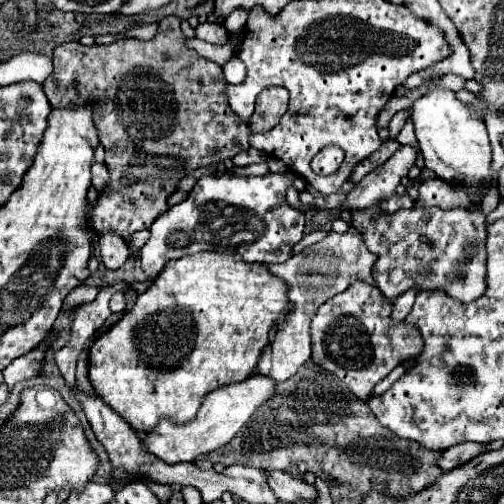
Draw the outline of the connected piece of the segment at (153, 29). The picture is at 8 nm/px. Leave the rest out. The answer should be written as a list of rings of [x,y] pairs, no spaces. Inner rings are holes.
[[[143,24],[143,26],[137,26],[137,28],[131,28],[125,32],[127,38],[139,38],[139,40],[151,40],[155,38],[157,34],[157,24]]]

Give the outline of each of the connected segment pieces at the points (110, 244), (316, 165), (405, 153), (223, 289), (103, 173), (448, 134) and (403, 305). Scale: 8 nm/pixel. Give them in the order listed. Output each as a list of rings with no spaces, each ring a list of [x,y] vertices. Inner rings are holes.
[[[111,234],[101,236],[99,246],[101,246],[101,260],[107,270],[121,268],[129,258],[129,246],[121,238],[115,238]]]
[[[325,146],[323,150],[319,150],[319,154],[313,158],[311,168],[315,170],[315,174],[335,174],[343,162],[345,154],[343,150],[339,150],[339,146]]]
[[[401,146],[383,166],[375,168],[371,174],[367,174],[367,178],[355,184],[353,192],[343,202],[343,208],[345,210],[367,208],[367,206],[379,204],[383,198],[393,196],[401,178],[407,176],[415,160],[417,160],[417,148]]]
[[[199,252],[171,260],[151,286],[139,294],[133,310],[93,342],[89,380],[99,398],[117,410],[137,432],[151,430],[163,418],[189,422],[209,392],[243,382],[253,374],[263,348],[271,342],[271,328],[279,326],[293,310],[287,292],[287,282],[273,276],[267,264],[249,264],[233,254]]]
[[[93,160],[93,166],[91,166],[91,174],[93,174],[93,186],[97,188],[97,190],[101,190],[105,184],[107,184],[107,168],[105,168],[105,164],[103,162],[97,162],[97,160]]]
[[[433,76],[425,82],[427,90],[419,100],[415,100],[411,110],[411,120],[425,160],[425,168],[433,170],[437,178],[453,186],[465,186],[473,208],[481,208],[483,196],[495,182],[495,172],[491,168],[491,144],[487,138],[485,122],[479,114],[473,114],[463,102],[459,102],[455,92],[441,88],[437,80],[439,76]],[[473,186],[481,188],[481,198],[475,196],[471,190]]]
[[[409,290],[407,294],[401,294],[397,300],[395,300],[395,304],[393,304],[393,322],[401,322],[407,314],[409,314],[409,310],[411,310],[411,306],[413,306],[413,302],[415,302],[415,296],[417,296],[417,290]]]

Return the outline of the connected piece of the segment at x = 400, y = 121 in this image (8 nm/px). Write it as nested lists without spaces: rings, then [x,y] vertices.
[[[399,110],[393,118],[391,118],[391,122],[389,122],[389,132],[391,132],[391,140],[397,136],[397,132],[405,126],[405,122],[407,122],[407,118],[409,118],[409,112],[407,110]]]

